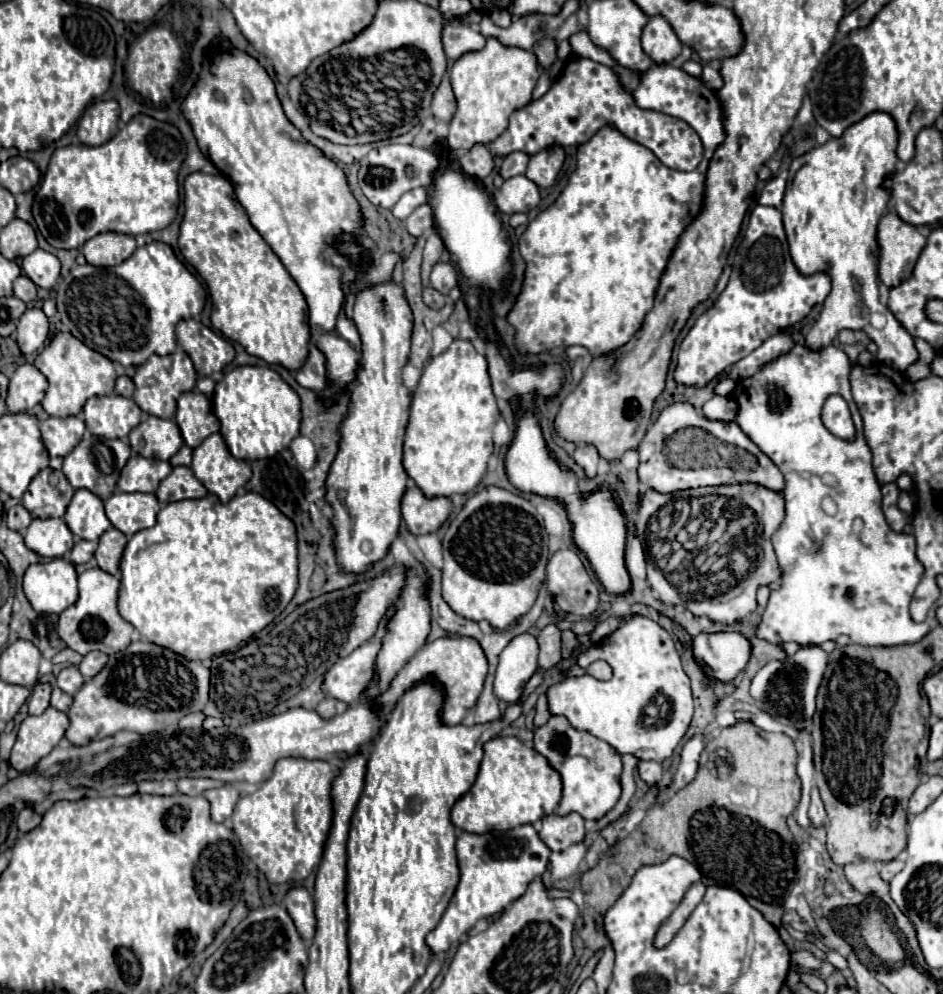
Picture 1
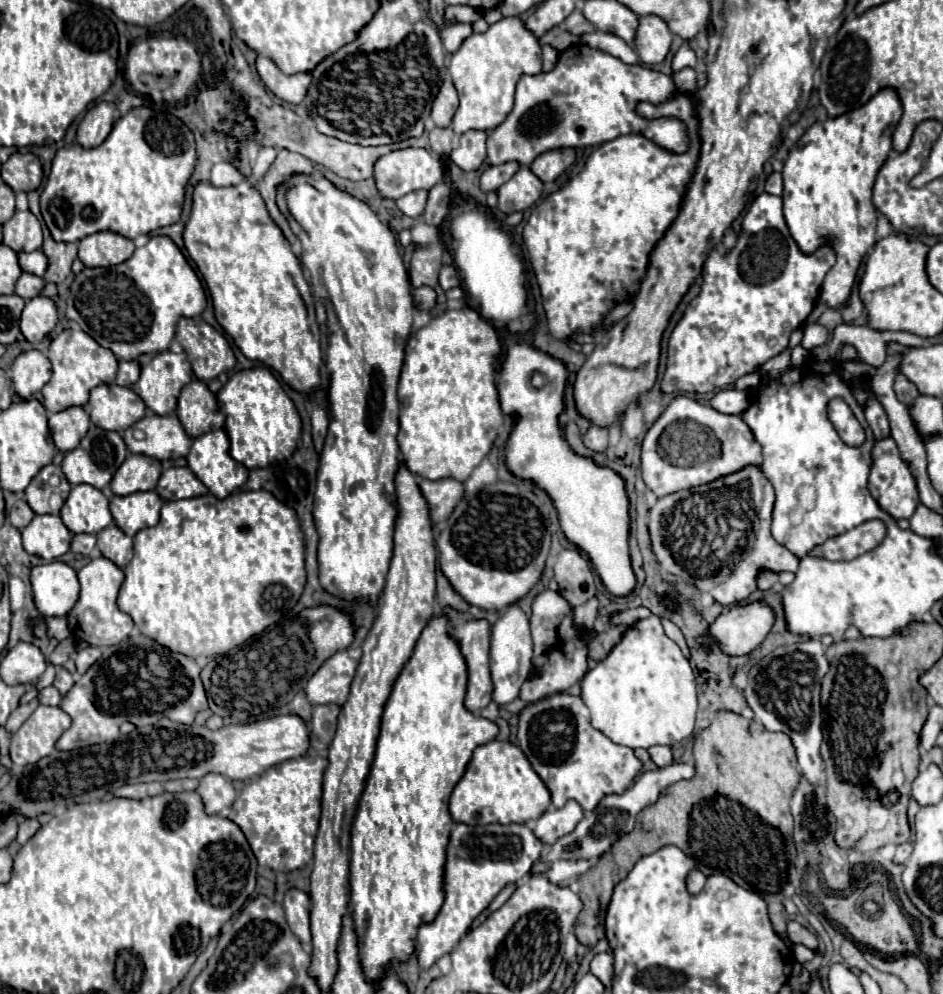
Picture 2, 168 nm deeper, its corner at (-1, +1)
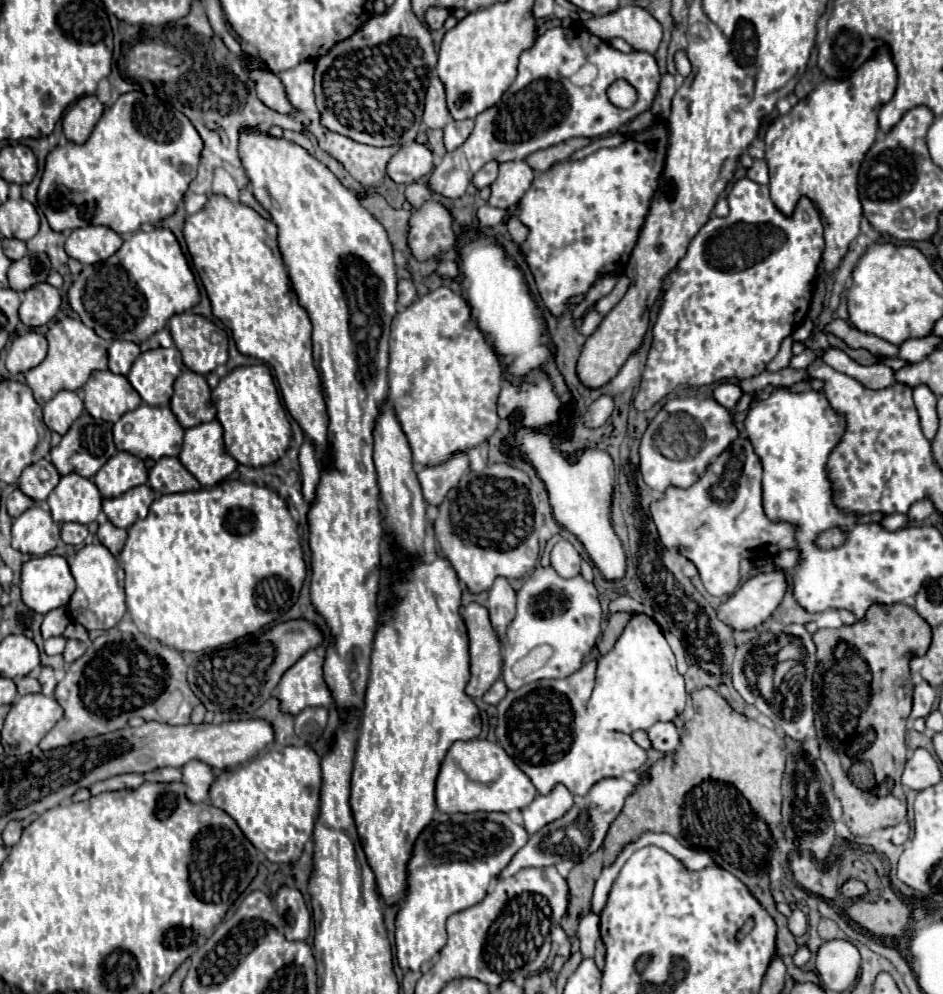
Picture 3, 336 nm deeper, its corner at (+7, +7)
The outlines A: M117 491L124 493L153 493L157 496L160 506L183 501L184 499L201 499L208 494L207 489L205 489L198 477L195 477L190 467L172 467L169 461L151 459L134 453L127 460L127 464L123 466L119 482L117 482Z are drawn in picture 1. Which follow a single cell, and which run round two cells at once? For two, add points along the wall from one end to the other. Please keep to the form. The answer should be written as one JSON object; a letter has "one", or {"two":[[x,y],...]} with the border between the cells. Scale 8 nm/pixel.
{"A":{"two":[[173,467],[161,481],[153,493]]}}

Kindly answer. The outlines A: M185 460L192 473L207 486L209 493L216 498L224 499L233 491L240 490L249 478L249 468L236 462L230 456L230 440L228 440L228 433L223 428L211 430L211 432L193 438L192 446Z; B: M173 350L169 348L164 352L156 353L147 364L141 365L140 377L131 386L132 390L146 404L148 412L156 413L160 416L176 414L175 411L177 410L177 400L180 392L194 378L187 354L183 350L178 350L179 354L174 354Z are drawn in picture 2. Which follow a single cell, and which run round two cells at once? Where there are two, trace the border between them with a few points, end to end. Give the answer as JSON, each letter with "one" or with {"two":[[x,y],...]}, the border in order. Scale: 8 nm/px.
{"A":"one","B":"one"}

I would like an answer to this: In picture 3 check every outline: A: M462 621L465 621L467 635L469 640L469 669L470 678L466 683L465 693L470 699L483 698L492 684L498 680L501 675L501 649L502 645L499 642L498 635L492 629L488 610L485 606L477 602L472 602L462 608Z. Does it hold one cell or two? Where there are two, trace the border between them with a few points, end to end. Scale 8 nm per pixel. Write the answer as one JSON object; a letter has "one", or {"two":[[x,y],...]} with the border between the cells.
{"A":"one"}

